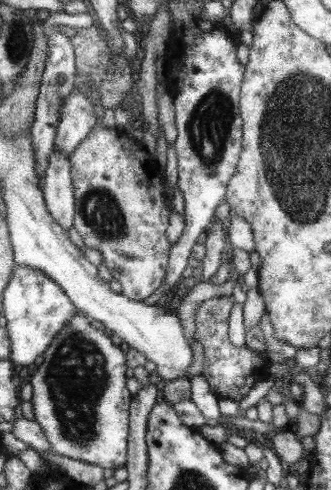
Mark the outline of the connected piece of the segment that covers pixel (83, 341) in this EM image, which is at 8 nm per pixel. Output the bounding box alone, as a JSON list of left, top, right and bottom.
[31,312,134,469]

